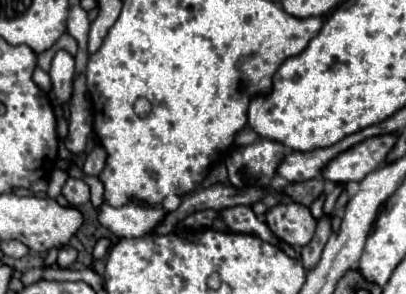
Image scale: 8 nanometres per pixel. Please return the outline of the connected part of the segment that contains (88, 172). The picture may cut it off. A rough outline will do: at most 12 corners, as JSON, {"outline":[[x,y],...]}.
{"outline":[[102,147],[86,157],[82,173],[96,177],[106,163]]}

